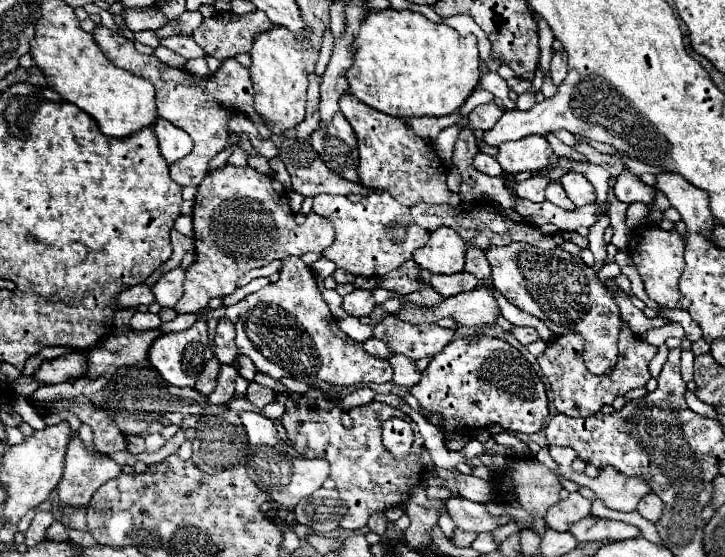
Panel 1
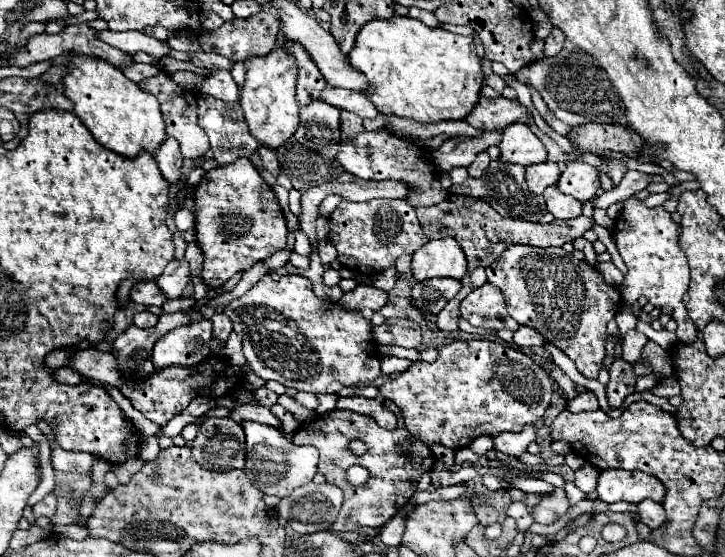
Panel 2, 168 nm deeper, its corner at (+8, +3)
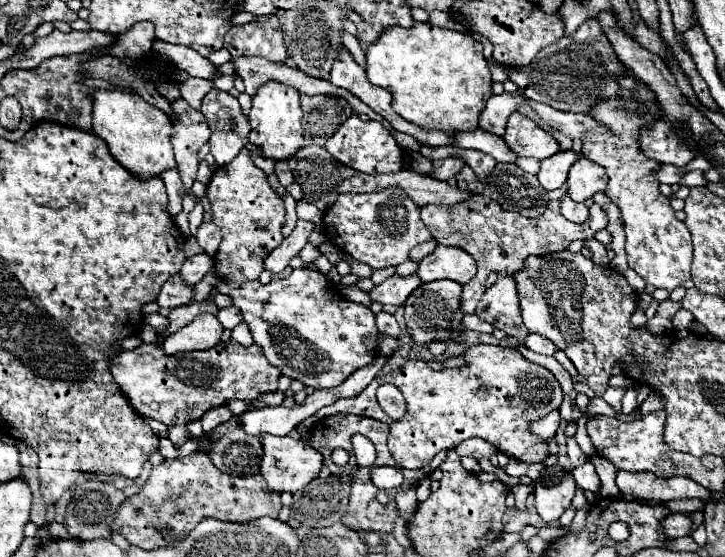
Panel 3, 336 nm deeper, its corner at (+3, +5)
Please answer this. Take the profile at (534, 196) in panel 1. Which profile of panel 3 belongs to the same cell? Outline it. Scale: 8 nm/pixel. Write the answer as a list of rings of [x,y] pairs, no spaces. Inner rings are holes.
[[[558,151],[556,155],[542,159],[542,167],[538,173],[538,181],[546,191],[554,191],[566,183],[570,167],[576,163],[578,153],[576,151]]]

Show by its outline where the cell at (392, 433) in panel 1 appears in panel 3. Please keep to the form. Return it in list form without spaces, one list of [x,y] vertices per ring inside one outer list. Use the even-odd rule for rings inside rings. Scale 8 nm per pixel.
[[[472,345],[464,353],[468,365],[466,367],[456,367],[456,369],[444,369],[444,371],[432,371],[432,367],[424,361],[406,361],[404,367],[398,367],[382,377],[376,377],[360,395],[350,397],[350,399],[338,399],[336,403],[320,409],[316,413],[318,419],[330,417],[336,413],[354,413],[354,415],[364,415],[364,417],[374,417],[384,421],[390,427],[388,433],[388,449],[402,469],[422,469],[426,467],[436,453],[440,451],[450,451],[454,449],[460,441],[470,439],[470,437],[480,437],[488,443],[492,443],[500,453],[508,457],[516,457],[518,461],[524,463],[542,463],[548,457],[548,445],[544,439],[536,437],[530,433],[530,423],[536,419],[542,419],[550,411],[558,409],[562,403],[562,389],[556,377],[536,365],[526,361],[516,349],[500,347],[500,345]],[[384,383],[392,383],[400,389],[406,401],[406,413],[402,419],[394,421],[388,419],[388,415],[378,407],[376,401],[376,389]]]

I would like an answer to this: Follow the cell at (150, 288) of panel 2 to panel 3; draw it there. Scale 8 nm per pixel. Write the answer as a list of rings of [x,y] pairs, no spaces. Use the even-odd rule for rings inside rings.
[[[172,275],[160,289],[160,295],[156,299],[156,303],[160,307],[182,307],[192,303],[194,299],[194,287],[188,287],[188,283],[184,283],[184,279],[176,275]]]

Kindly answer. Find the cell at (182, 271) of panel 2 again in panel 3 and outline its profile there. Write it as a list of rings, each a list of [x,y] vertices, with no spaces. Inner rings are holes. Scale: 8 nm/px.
[[[202,253],[202,255],[194,255],[190,259],[186,259],[182,271],[180,271],[180,277],[188,283],[188,285],[196,285],[204,275],[206,271],[212,267],[212,257]]]

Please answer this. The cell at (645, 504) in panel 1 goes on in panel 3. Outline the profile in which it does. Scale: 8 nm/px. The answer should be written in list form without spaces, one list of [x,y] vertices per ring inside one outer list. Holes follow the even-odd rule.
[[[672,513],[666,517],[662,527],[670,539],[686,537],[692,533],[692,519],[688,515],[682,515],[682,513]]]

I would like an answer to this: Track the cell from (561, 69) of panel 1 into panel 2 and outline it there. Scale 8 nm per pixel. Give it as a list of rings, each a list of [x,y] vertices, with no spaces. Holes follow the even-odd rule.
[[[555,27],[555,29],[551,31],[551,35],[545,39],[545,55],[547,55],[547,57],[557,55],[557,53],[563,49],[563,41],[565,41],[565,35]]]

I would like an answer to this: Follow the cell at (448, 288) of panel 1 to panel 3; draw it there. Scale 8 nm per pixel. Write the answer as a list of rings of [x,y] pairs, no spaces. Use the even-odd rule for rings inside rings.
[[[430,281],[420,285],[404,303],[404,319],[410,339],[416,345],[426,345],[432,341],[462,341],[464,329],[462,329],[462,317],[460,311],[460,295],[462,285],[456,281]]]

